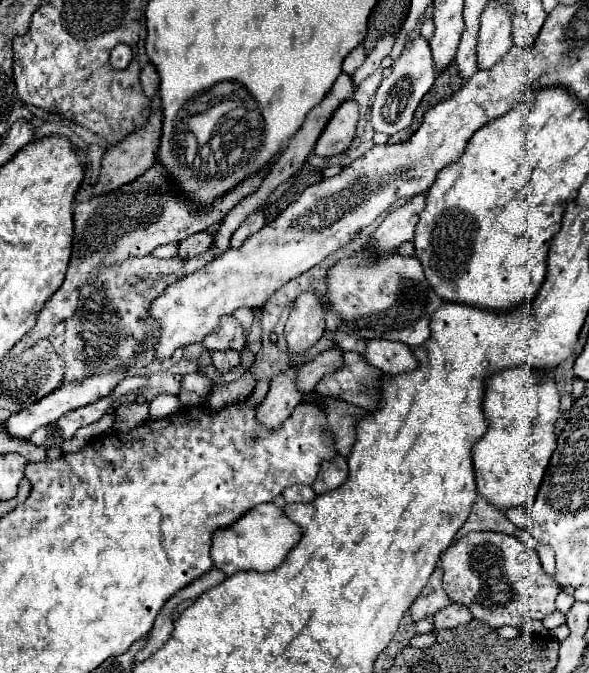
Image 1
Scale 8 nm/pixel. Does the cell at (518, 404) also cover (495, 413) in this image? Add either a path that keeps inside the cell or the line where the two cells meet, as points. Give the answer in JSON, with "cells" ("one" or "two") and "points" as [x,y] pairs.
{"cells":"one","points":[[511,411]]}

